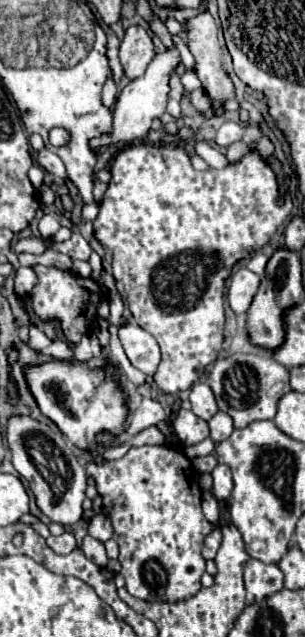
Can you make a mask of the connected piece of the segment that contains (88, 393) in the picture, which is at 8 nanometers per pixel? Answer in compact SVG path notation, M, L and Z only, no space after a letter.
M102 347L98 357L84 363L52 359L42 365L26 365L24 379L42 415L54 421L68 441L80 451L86 451L94 463L102 463L104 447L96 443L96 435L110 433L118 437L124 433L124 423L128 419L126 395L118 385L118 373L108 349Z

